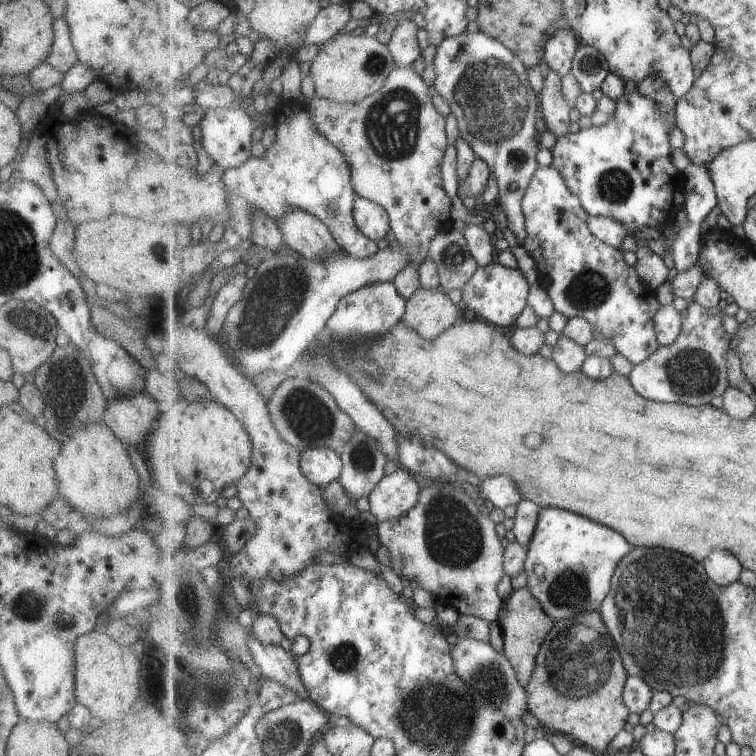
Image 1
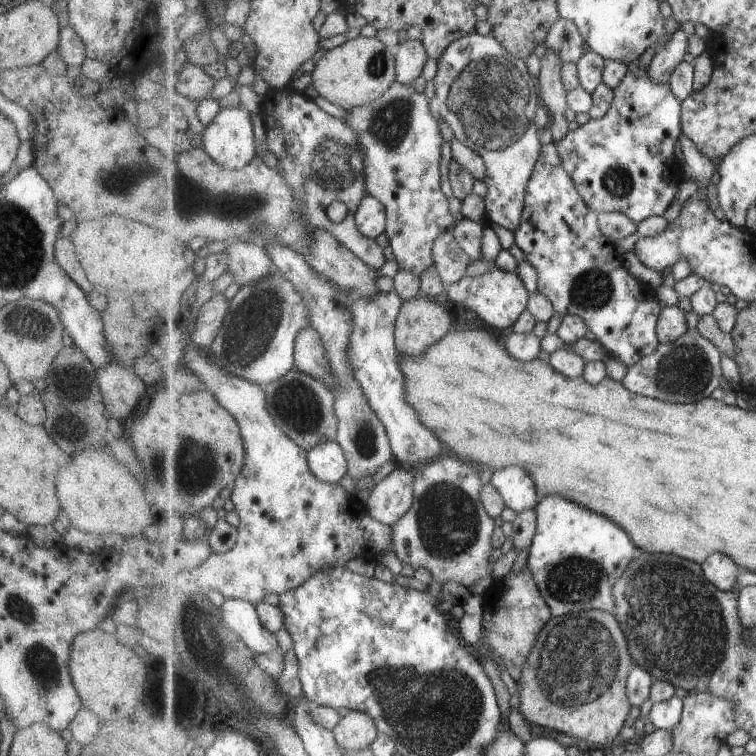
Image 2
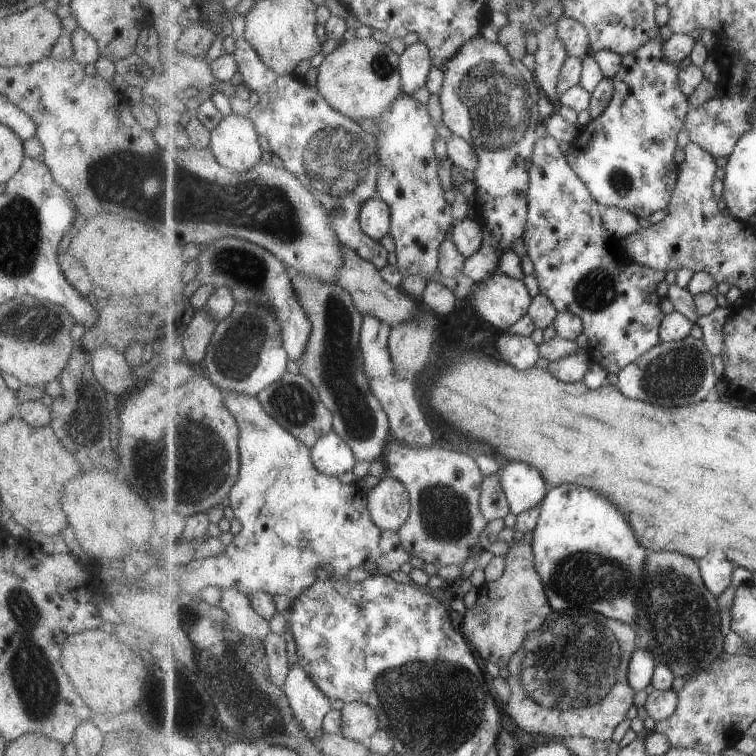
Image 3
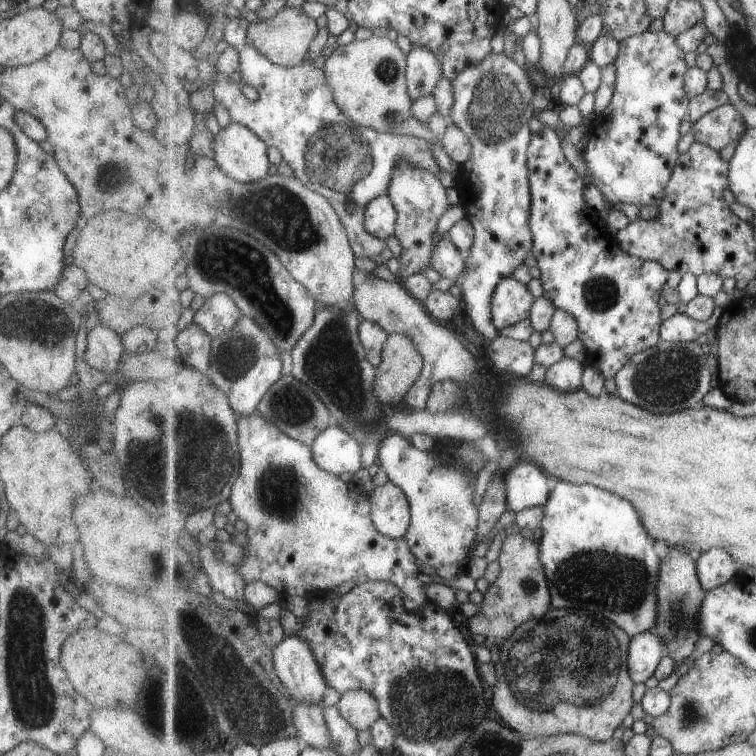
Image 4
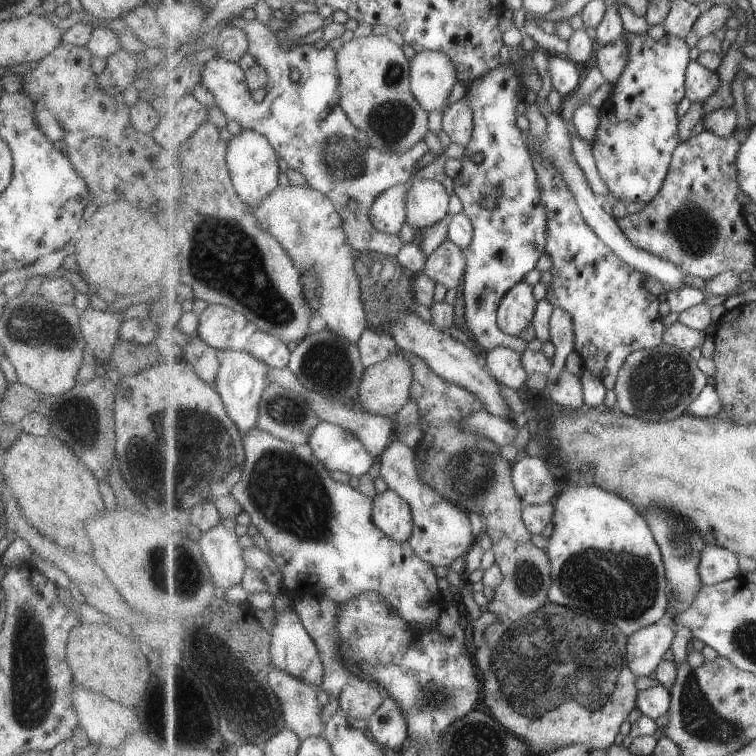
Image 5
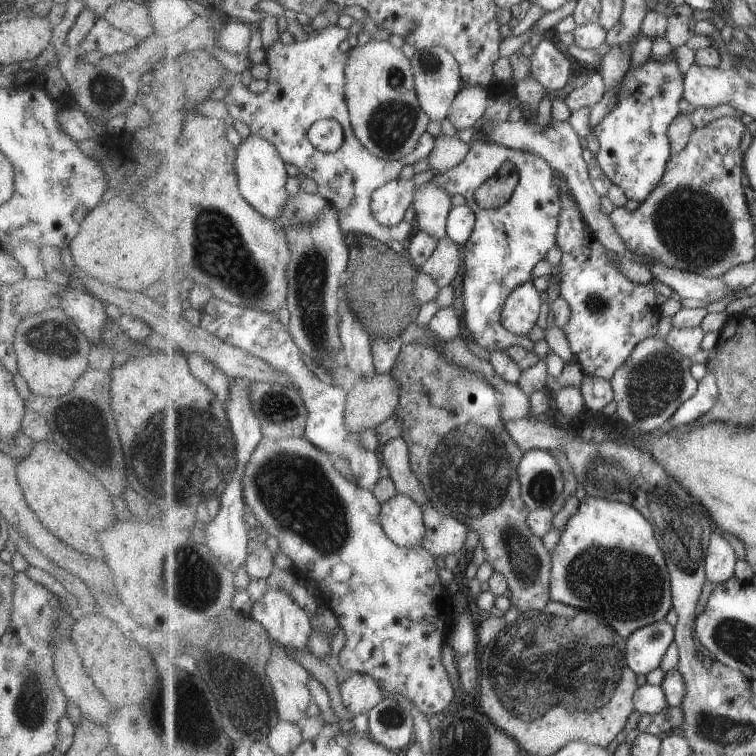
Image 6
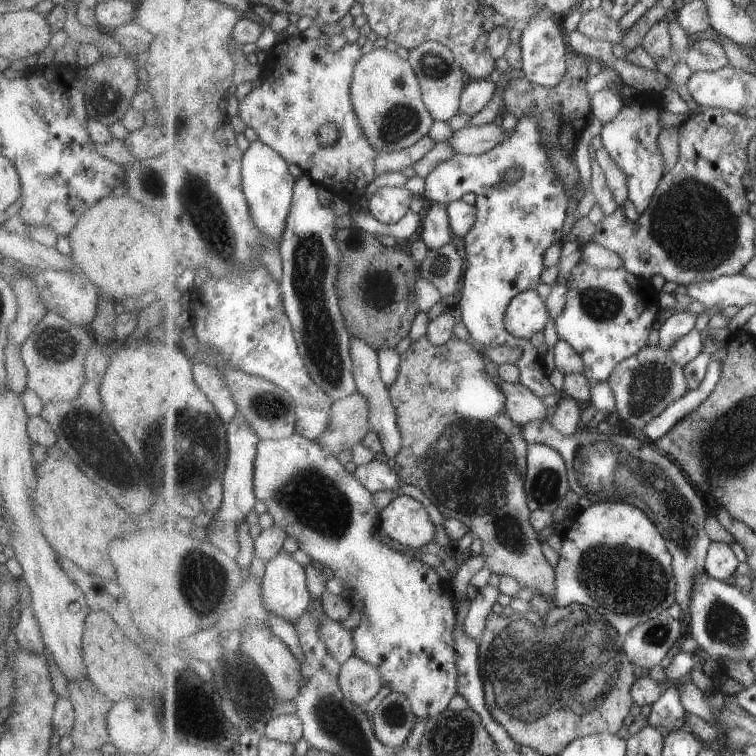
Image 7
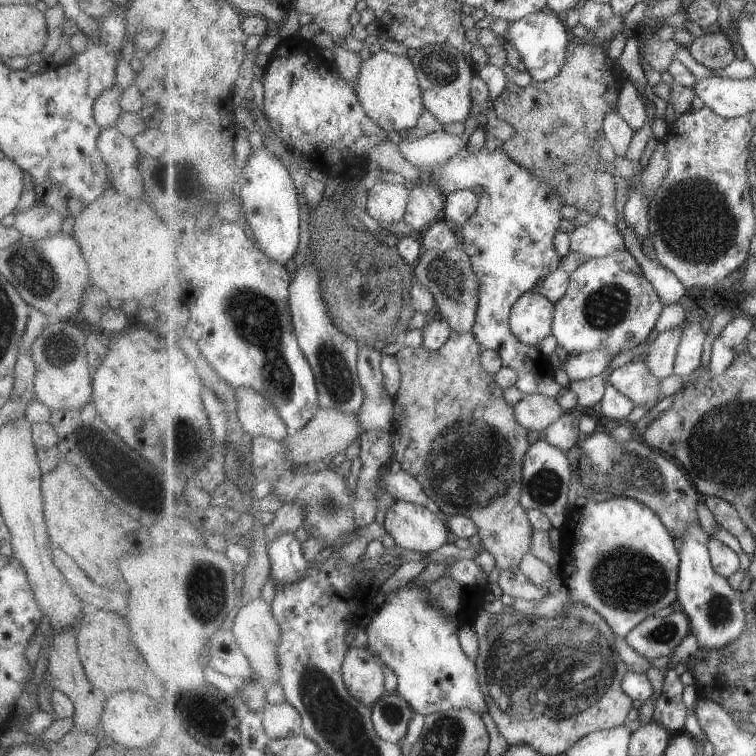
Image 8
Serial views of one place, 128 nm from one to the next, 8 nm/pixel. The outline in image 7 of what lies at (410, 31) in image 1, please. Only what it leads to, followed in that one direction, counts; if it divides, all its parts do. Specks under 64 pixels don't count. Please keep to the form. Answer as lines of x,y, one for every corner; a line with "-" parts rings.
427,41
409,52
409,62
416,70
422,86
425,104
435,120
447,122
460,112
462,92
467,87
469,78
457,60
452,48
437,41

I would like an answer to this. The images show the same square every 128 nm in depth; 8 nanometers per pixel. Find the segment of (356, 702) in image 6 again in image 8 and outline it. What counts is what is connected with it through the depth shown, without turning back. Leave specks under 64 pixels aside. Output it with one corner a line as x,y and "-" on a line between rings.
368,647
351,648
348,651
343,673
349,691
369,707
387,693
383,666

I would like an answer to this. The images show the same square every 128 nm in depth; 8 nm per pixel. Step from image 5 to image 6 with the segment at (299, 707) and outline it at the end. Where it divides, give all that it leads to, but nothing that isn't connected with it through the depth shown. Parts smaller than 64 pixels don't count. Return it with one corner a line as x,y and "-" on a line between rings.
272,654
267,674
271,679
281,721
299,723
307,719
307,710
313,704
309,688
309,672
287,655

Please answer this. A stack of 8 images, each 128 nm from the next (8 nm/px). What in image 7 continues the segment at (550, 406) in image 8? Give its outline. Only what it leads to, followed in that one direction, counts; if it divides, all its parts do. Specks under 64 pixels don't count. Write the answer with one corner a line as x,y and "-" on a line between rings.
499,382
502,391
508,396
507,408
517,425
526,425
534,420
543,420
549,414
549,407
545,406
540,396
537,396
524,384

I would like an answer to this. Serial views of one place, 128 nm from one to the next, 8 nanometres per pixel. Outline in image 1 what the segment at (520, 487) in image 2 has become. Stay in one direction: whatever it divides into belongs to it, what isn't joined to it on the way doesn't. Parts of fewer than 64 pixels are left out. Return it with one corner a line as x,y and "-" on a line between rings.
507,476
487,478
480,486
480,496
489,500
495,507
503,510
507,506
517,506
521,500
521,492
517,484

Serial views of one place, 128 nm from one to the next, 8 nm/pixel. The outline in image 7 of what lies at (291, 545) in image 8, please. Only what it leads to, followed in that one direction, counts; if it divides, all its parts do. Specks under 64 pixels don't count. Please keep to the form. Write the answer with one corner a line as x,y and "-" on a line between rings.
281,551
266,566
262,595
266,611
293,624
308,610
312,600
307,590
305,567

